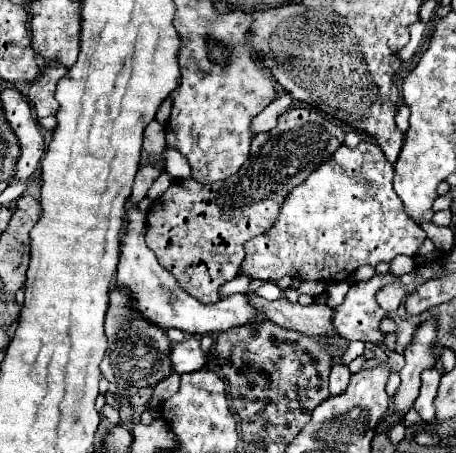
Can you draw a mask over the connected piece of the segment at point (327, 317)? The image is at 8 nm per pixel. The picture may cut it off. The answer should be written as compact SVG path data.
M255 292L247 294L249 304L255 310L261 310L269 320L273 320L279 326L299 330L303 334L313 334L313 336L329 336L333 334L331 330L331 308L327 304L309 304L301 306L297 302L289 302L287 298L277 298L277 300L265 300L257 296Z

